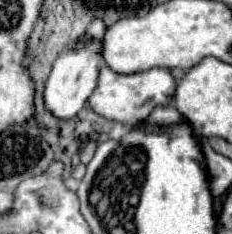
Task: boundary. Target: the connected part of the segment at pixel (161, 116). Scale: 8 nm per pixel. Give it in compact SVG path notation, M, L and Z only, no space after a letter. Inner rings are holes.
M158 106L158 110L152 110L148 114L146 122L156 126L174 126L174 122L182 122L182 116L174 106Z

